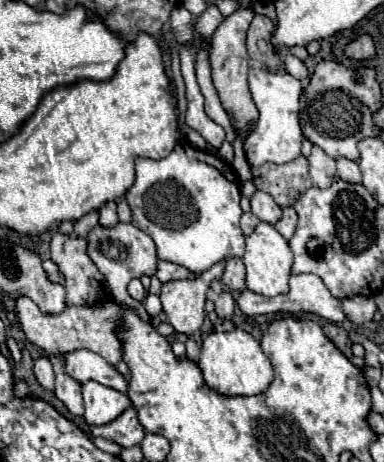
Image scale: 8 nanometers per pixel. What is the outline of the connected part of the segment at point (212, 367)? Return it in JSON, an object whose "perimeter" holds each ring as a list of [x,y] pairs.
{"perimeter":[[[234,329],[228,333],[216,333],[216,331],[210,333],[202,343],[198,367],[202,371],[206,385],[226,397],[260,395],[270,387],[270,383],[274,379],[272,363],[262,353],[260,343],[250,333],[246,333],[242,329]]]}

